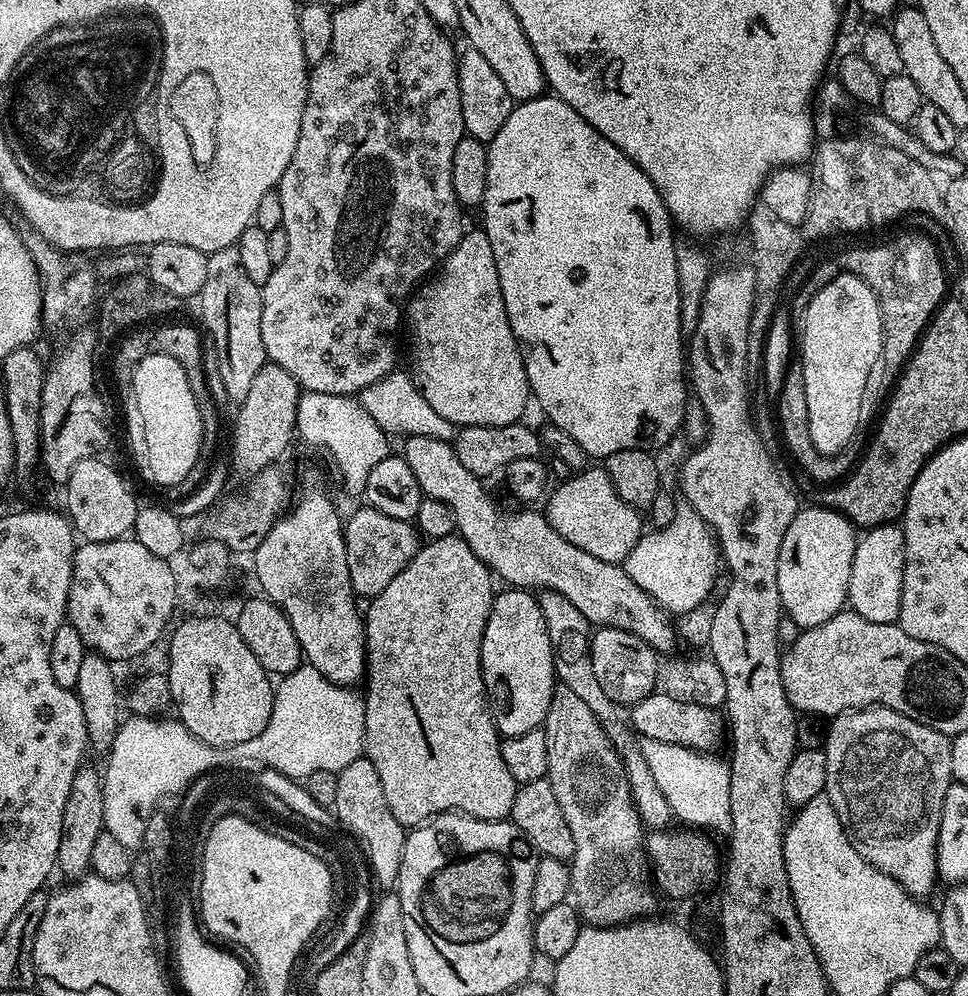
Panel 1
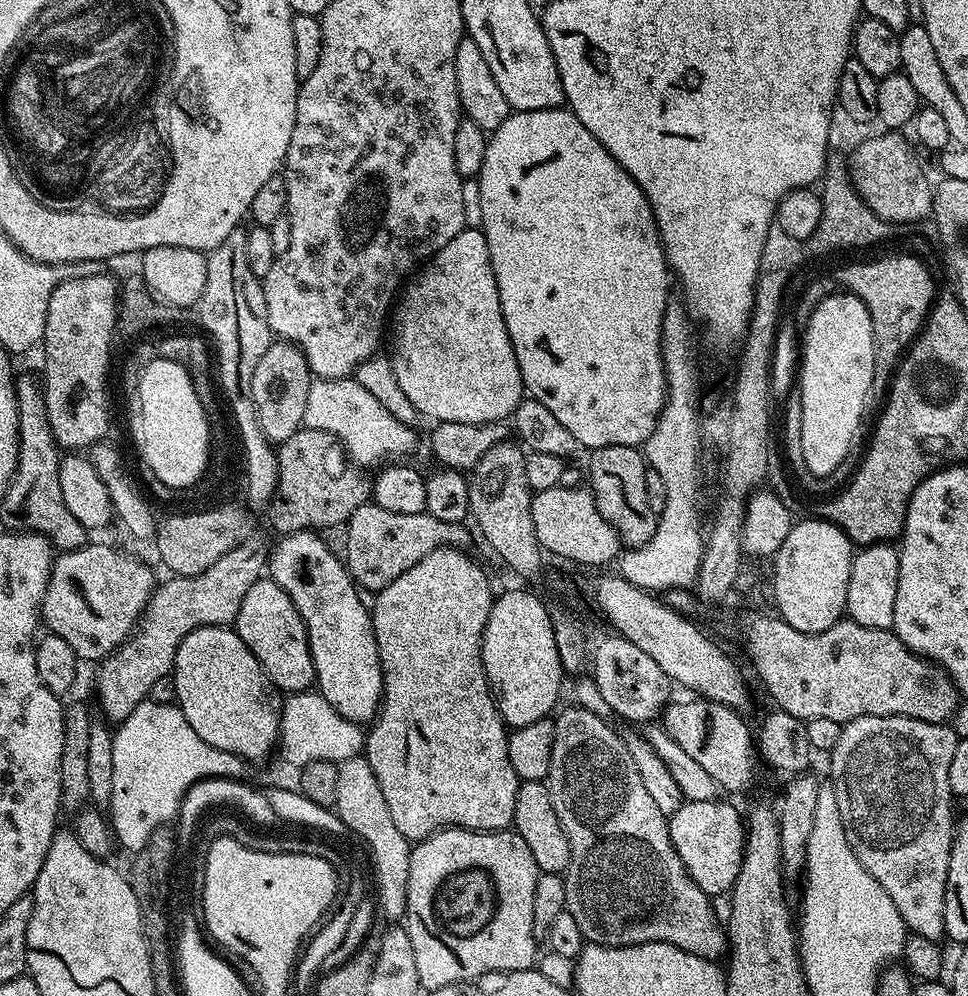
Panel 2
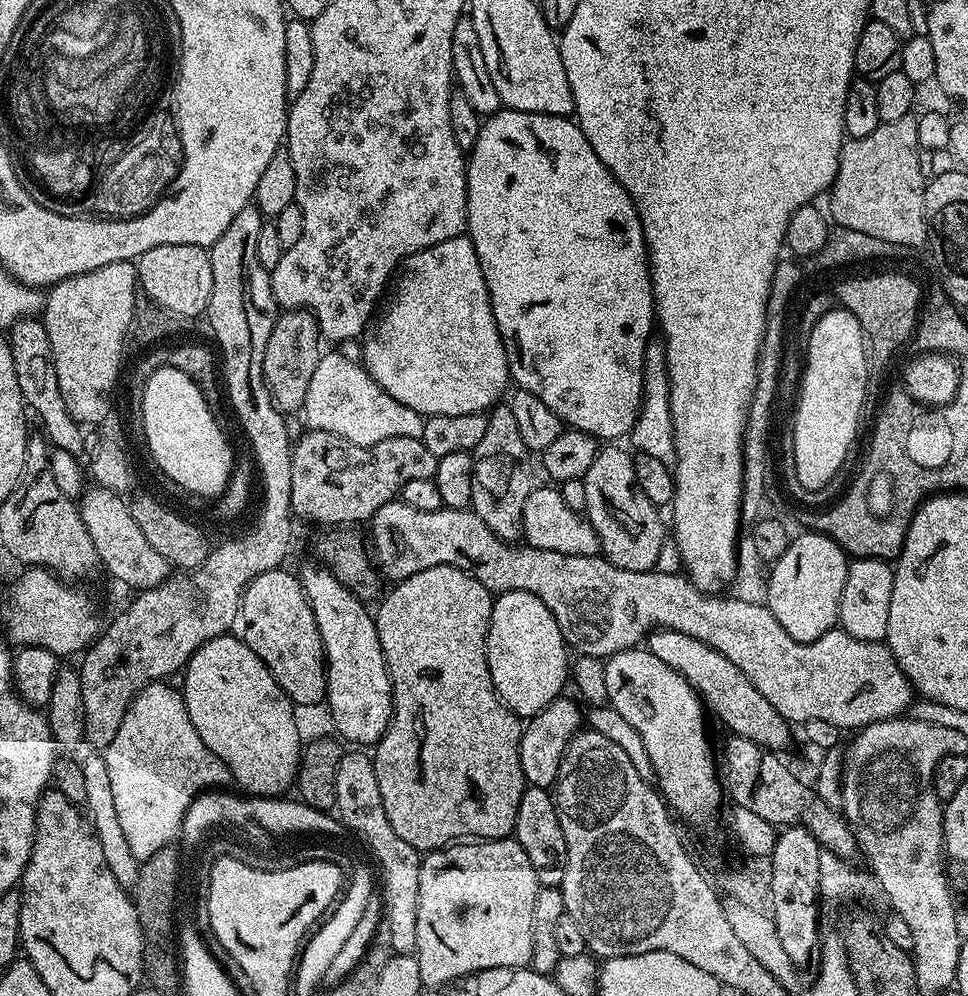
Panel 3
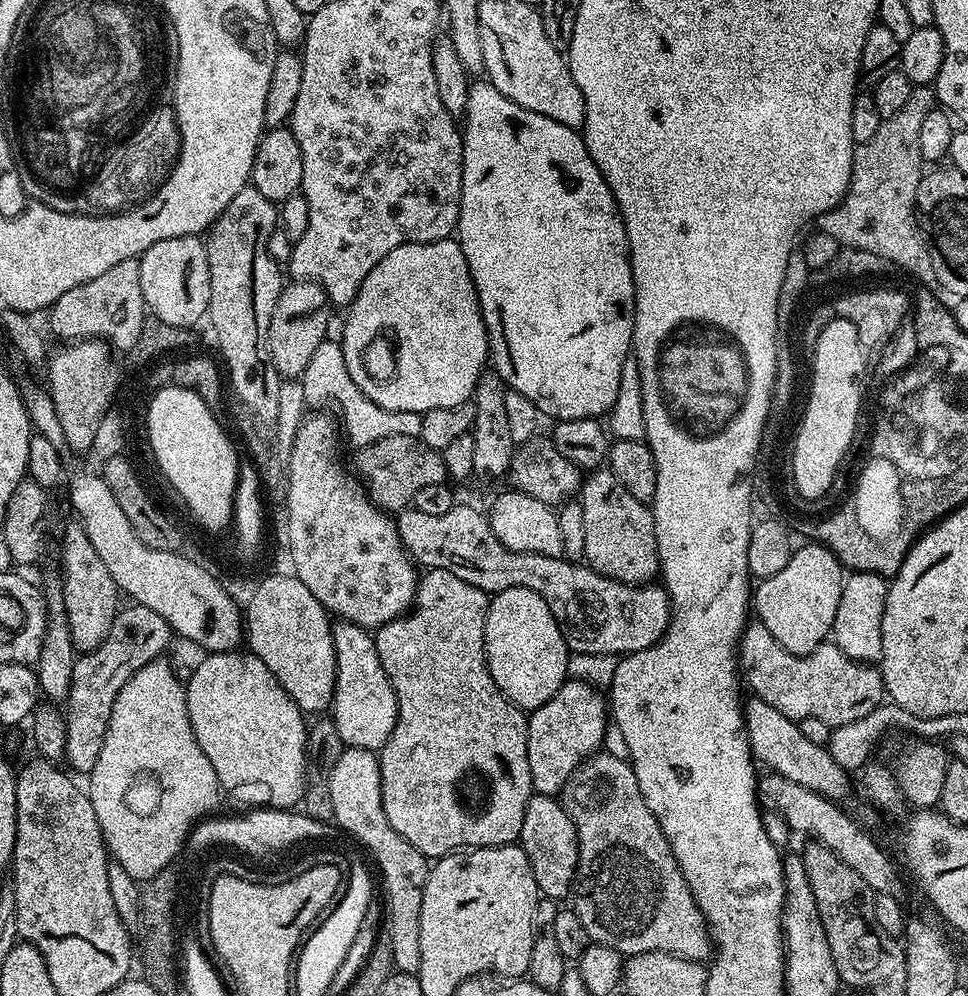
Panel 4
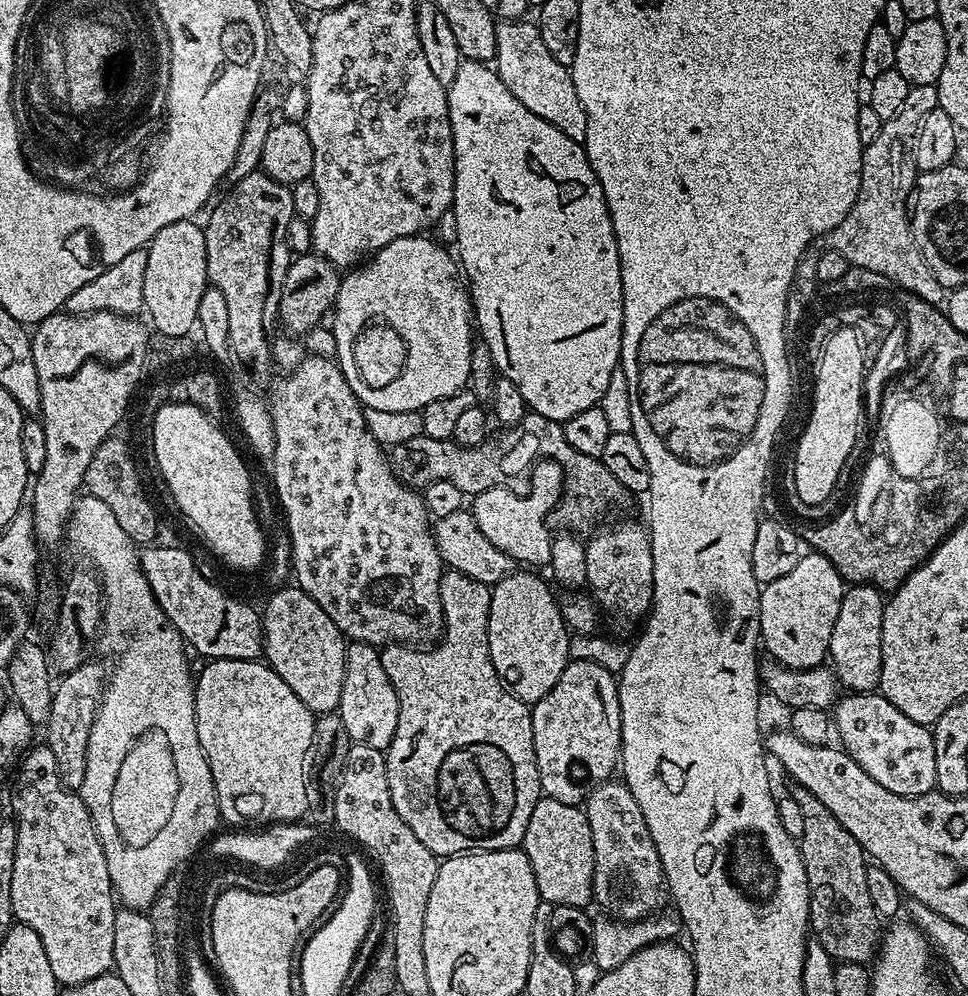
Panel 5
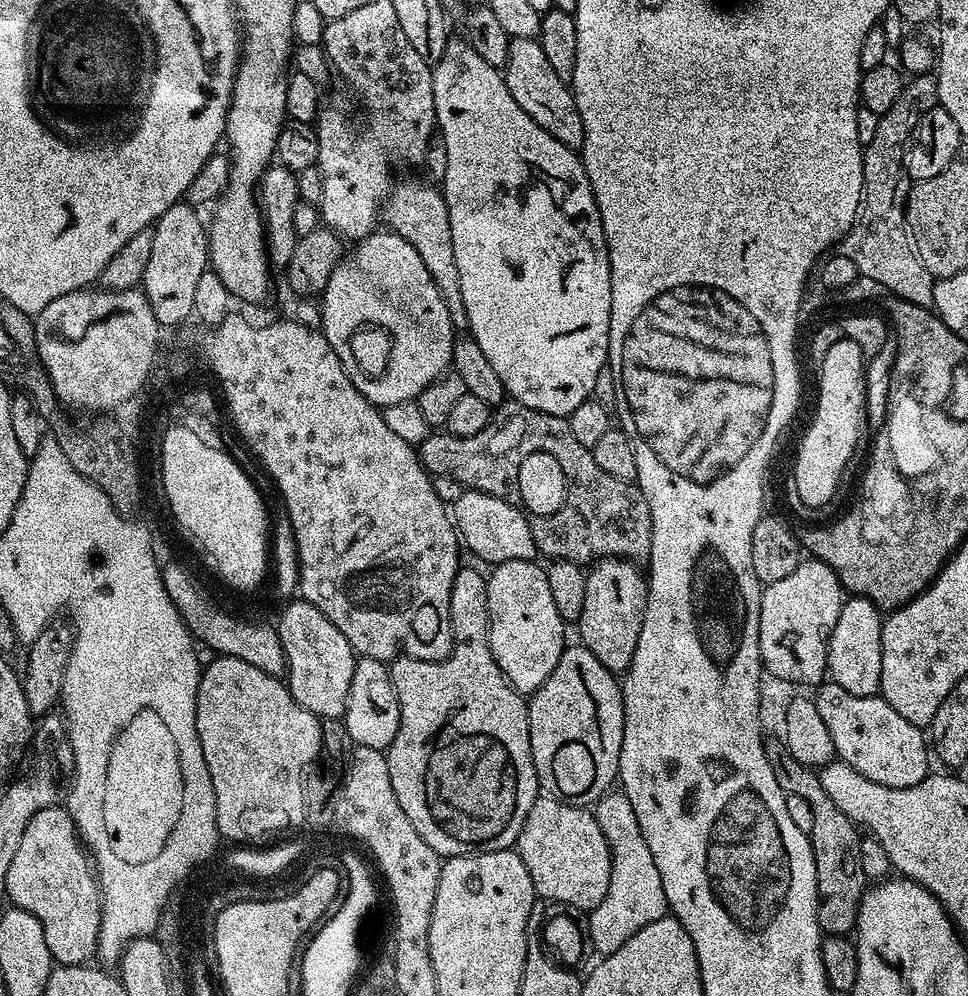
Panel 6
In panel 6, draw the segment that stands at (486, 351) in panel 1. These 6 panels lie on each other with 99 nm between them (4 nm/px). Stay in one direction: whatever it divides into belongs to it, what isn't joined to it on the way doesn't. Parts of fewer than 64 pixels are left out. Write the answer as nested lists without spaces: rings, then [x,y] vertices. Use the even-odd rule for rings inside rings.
[[[377,230],[365,240],[359,241],[348,254],[352,258],[352,280],[330,280],[330,282],[326,282],[326,290],[322,293],[324,304],[322,303],[320,308],[320,324],[324,337],[330,342],[330,346],[334,346],[334,354],[338,354],[350,382],[354,382],[354,386],[358,386],[358,390],[369,402],[377,406],[387,406],[401,404],[407,400],[415,401],[416,397],[426,390],[426,386],[430,386],[435,380],[440,379],[452,367],[454,347],[452,339],[458,336],[458,332],[452,326],[450,310],[446,310],[446,302],[442,298],[438,286],[434,284],[434,278],[430,278],[430,270],[426,270],[421,256],[418,255],[418,250],[414,250],[414,246],[410,246],[410,242],[406,242],[406,238],[402,238],[397,232]]]

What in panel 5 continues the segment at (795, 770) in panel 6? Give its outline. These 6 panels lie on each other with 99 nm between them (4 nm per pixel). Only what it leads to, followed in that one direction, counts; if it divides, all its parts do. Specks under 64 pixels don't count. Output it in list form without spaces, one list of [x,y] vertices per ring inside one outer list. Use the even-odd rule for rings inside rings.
[[[793,783],[790,794],[802,806],[802,838],[798,842],[808,879],[808,922],[810,932],[832,959],[841,964],[867,965],[875,961],[882,939],[881,917],[876,915],[866,886],[866,853],[854,834],[810,794],[801,784]]]

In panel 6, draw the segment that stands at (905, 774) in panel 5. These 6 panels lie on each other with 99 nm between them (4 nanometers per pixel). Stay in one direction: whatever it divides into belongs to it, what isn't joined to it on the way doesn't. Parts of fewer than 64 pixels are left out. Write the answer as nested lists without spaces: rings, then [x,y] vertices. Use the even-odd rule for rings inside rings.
[[[835,682],[821,683],[815,692],[818,715],[822,717],[826,730],[830,730],[830,738],[834,738],[837,757],[849,764],[858,774],[862,774],[870,782],[878,782],[887,788],[918,786],[918,782],[922,782],[930,774],[928,768],[930,744],[926,739],[925,729],[919,724],[906,722],[906,718],[902,718],[902,714],[898,714],[898,710],[894,710],[894,706],[890,706],[879,695],[850,694],[850,690],[842,690],[842,686],[838,686]]]

